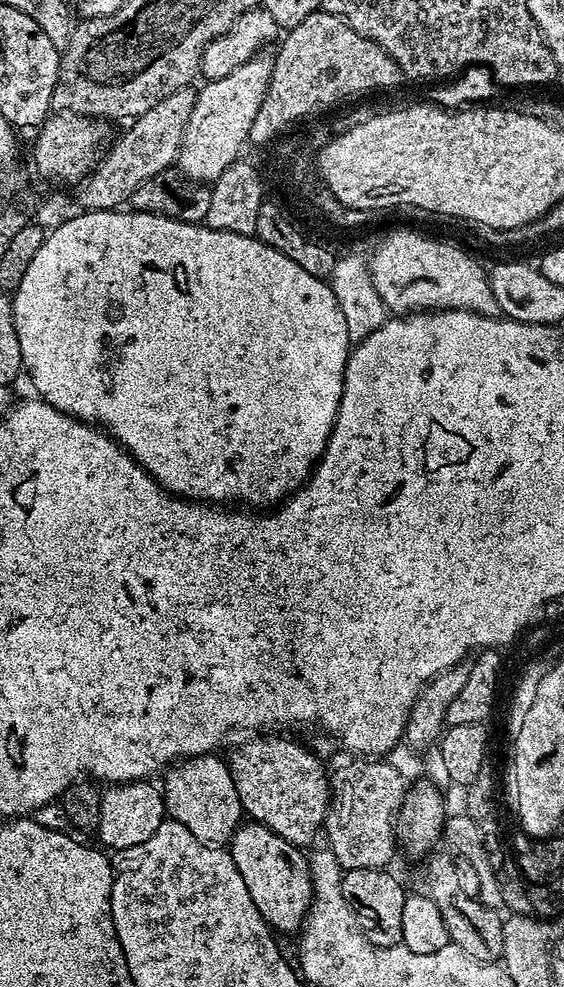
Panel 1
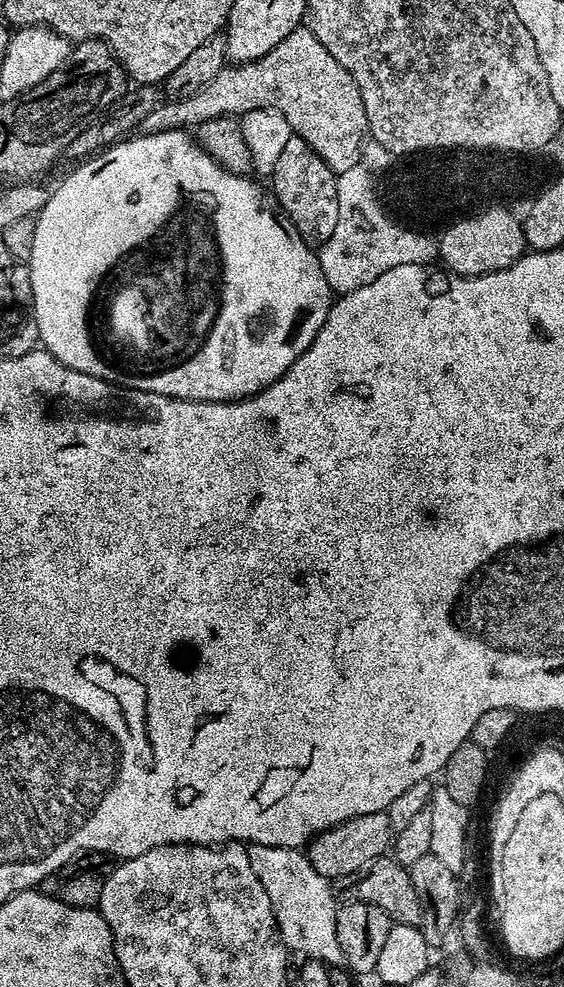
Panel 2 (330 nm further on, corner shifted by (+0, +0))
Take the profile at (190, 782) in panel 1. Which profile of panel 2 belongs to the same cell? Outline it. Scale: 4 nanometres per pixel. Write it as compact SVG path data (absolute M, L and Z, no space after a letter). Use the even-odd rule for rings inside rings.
M247 845L250 866L270 898L274 910L276 925L284 940L284 947L289 953L308 956L309 961L325 966L344 964L342 946L338 946L336 937L336 910L338 896L334 891L333 881L328 880L309 862L307 855L299 848L282 846Z

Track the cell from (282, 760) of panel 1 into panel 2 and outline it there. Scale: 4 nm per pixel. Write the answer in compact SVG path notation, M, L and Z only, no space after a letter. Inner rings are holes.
M387 812L364 814L312 837L306 845L306 855L318 874L335 882L343 876L355 876L365 871L368 865L381 859L391 849L393 839Z

